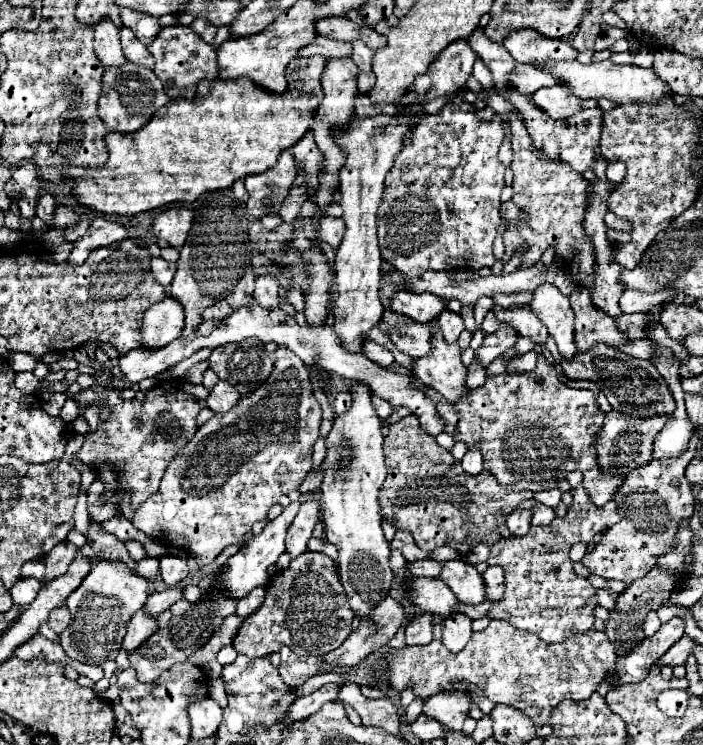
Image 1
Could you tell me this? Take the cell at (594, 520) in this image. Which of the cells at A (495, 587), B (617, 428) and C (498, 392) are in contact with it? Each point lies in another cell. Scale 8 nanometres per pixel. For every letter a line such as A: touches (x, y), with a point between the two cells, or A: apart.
A: touches (503, 581)
B: apart
C: touches (591, 500)

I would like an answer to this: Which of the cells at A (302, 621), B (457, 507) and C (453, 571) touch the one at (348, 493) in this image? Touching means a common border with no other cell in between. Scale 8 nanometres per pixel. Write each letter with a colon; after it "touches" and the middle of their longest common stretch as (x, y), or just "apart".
A: touches (344, 591)
B: touches (384, 480)
C: apart

